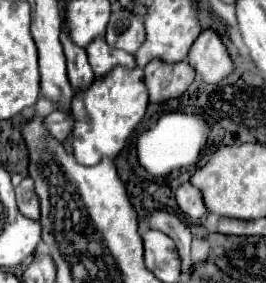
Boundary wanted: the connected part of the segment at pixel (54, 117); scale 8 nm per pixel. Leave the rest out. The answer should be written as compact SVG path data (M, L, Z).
M54 111L54 113L50 113L48 117L44 117L42 123L44 123L46 133L48 133L52 139L64 141L64 139L68 137L68 131L72 131L74 119L72 119L72 115L64 115L62 111Z

